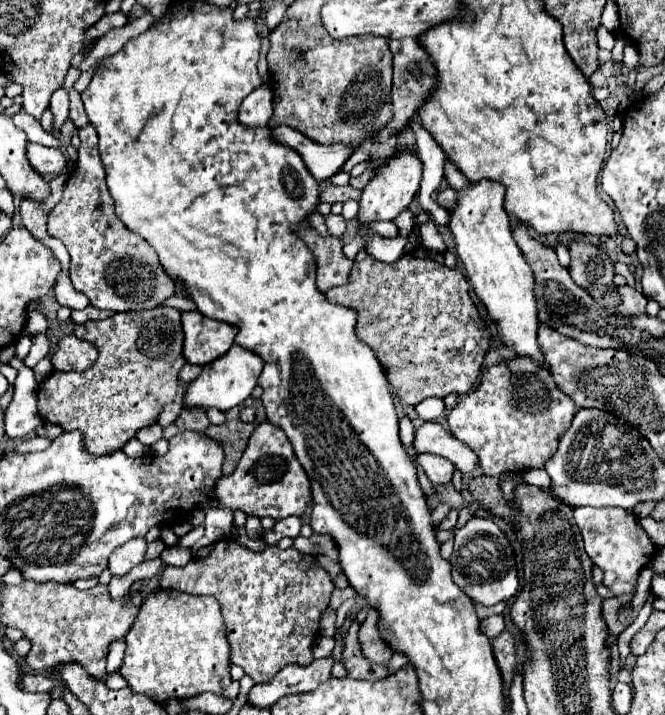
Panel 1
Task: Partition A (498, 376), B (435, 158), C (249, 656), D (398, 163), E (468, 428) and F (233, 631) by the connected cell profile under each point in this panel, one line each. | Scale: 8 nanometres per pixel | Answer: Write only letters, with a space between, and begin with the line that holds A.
A E
B
C F
D

